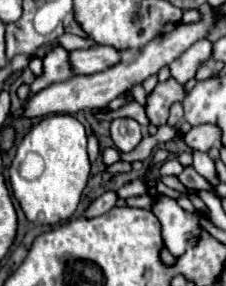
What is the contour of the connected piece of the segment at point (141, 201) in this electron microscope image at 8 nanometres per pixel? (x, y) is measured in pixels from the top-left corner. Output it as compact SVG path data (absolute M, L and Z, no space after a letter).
M145 194L141 196L128 198L128 206L151 209L152 203L154 203L154 201L157 201L156 197L150 197L149 195Z

